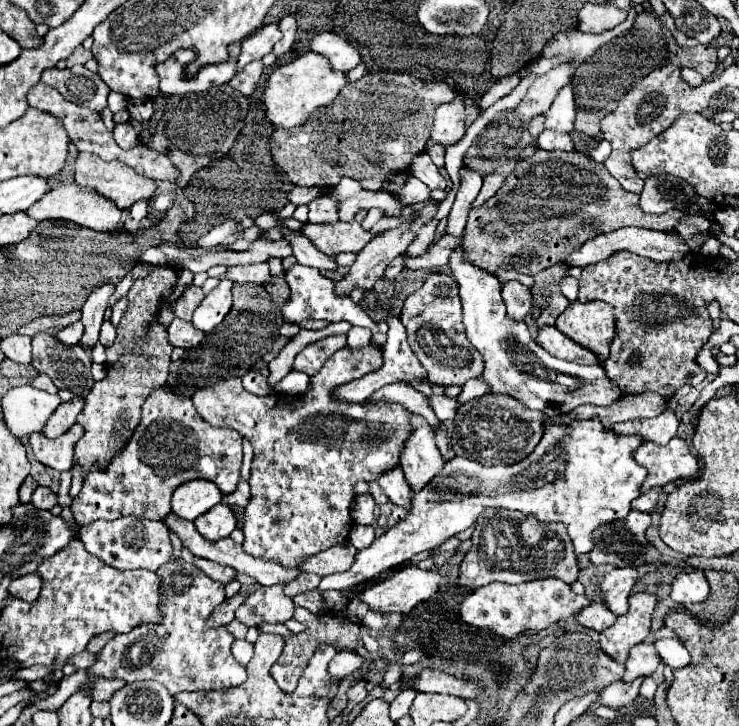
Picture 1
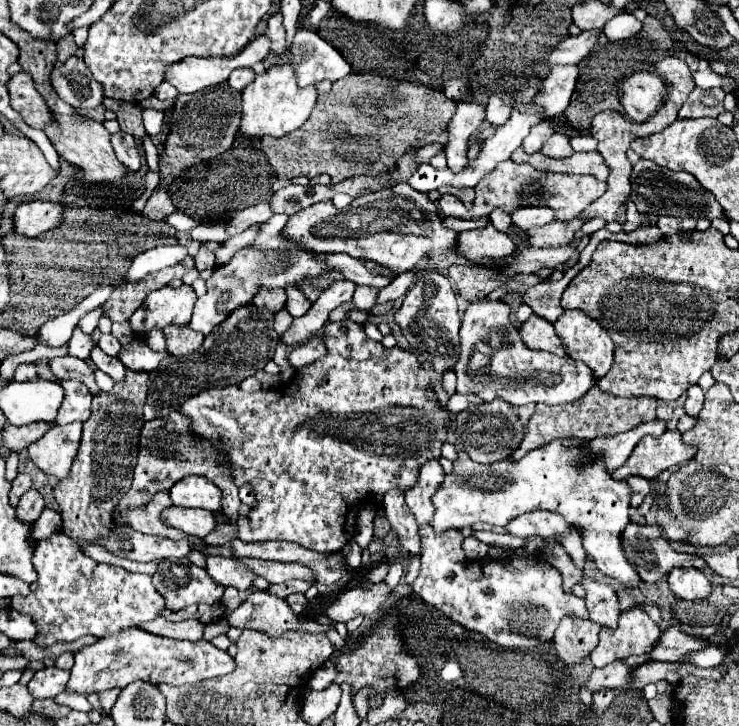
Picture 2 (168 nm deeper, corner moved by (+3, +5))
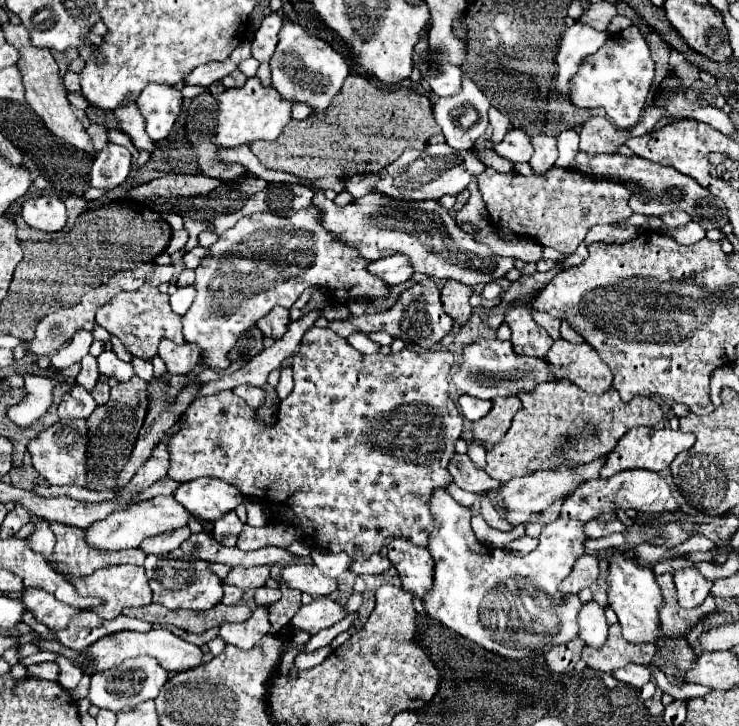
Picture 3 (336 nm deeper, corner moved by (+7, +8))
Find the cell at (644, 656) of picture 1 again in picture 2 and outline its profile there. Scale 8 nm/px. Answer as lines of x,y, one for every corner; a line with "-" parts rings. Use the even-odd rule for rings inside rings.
669,626
667,630
661,632
659,642
653,646
653,650
647,656
651,660
675,662
675,660
683,658
687,652
695,652
695,650
703,650
703,648
705,648
703,642
677,630
677,626

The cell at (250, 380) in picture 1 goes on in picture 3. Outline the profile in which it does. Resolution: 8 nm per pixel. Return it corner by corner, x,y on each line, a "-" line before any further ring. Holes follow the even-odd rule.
241,385
241,387
235,387
233,391
235,391
251,409
259,409
259,407
263,405
265,391
259,389
259,387
245,387
245,385

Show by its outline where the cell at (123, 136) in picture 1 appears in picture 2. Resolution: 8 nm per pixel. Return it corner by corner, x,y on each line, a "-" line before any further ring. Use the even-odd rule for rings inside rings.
123,130
115,132
111,136
111,144
113,144
113,150
117,154
117,158
129,168
129,170
139,170
141,162
139,162
139,150
137,150
137,144
135,144
135,138

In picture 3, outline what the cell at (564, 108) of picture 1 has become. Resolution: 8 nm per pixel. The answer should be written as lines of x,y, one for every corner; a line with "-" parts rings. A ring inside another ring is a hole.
511,129
505,139
493,147
493,151
499,157
509,159
511,163
527,163
529,155
533,155
533,147
529,147
529,137
519,129

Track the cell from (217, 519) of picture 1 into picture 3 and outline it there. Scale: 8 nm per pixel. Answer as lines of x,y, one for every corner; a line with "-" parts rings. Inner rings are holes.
159,495
155,499
135,503
131,507
121,507
121,509
113,511
109,517
95,521
93,525
89,525
85,529
85,541
89,547
93,547
97,551
135,549
147,537
153,537
153,535
159,535
163,531
171,531
171,529
187,525
187,519
189,519
189,511
185,511
185,507
181,507
173,497

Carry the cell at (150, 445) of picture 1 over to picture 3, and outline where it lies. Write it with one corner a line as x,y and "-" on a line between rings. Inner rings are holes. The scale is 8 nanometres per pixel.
233,513
233,515
229,515
229,517
225,515
225,519
219,519
219,521
215,523
215,527
213,527
213,537
215,537
221,545
225,545
225,547
235,547
241,531
243,531
243,523
241,523
241,519

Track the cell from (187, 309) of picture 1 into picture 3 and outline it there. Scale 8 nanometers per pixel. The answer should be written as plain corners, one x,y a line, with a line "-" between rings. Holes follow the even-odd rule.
143,287
115,295
97,311
97,325
107,329
111,335
119,337
131,351
131,355
145,361
153,361
161,339
171,339
177,345
185,343
181,335
181,317
171,311
169,295
159,293
156,287

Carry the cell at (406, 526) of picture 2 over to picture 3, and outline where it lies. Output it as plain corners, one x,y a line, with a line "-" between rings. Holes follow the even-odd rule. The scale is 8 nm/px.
391,539
387,549
387,557
401,577
401,587
419,599
425,599
433,587
433,559
429,551
413,547
407,539

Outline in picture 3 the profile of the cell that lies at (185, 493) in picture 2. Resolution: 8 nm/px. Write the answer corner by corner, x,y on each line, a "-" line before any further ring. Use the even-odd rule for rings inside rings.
213,477
181,483
173,495
191,515
203,521
217,521
235,511
245,497
229,483

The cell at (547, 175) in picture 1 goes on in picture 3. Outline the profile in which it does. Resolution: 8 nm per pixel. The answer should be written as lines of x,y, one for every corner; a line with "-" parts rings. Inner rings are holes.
445,281
445,287
441,289
441,303
443,311
459,325
463,327
467,319
471,317
473,307
469,305
469,297
473,295
473,289
457,283
457,281

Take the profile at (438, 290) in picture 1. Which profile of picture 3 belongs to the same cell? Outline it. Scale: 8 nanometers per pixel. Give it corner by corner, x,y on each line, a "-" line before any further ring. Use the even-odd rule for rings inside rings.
425,277
415,287
401,293
401,299
397,299
397,303
391,309
387,309
383,313
375,313
375,315
365,313
361,317
351,317
347,321
331,321
329,329
341,337
351,335
353,331
365,331
365,333
385,331
395,339
401,339
405,343
417,343
419,347
429,349
429,347
435,347
435,343
439,343
445,335
451,333
453,321
449,321
449,315
445,315
445,311
441,307
439,289
435,285
435,279

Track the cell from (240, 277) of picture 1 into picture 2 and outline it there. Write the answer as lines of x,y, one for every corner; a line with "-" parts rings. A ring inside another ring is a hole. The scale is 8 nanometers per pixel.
261,288
255,298
253,298
253,304
257,308
269,308
271,312
279,312
283,306
285,306
285,292
281,288

